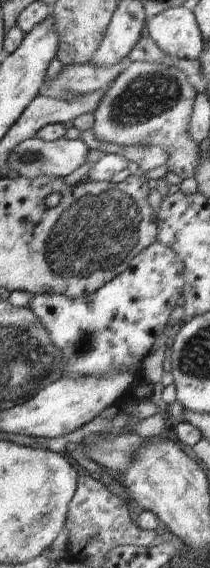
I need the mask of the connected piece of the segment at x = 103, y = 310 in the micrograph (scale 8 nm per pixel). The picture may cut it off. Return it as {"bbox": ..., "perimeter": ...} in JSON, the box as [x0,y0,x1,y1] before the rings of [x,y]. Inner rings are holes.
{"bbox":[27,242,185,377],"perimeter":[[[154,242],[146,249],[143,249],[136,257],[134,257],[134,259],[132,259],[132,261],[130,261],[126,271],[123,271],[120,275],[117,275],[114,279],[112,279],[112,281],[106,282],[106,285],[103,285],[100,289],[98,289],[98,291],[76,299],[62,294],[38,294],[31,297],[27,307],[30,308],[36,314],[36,317],[38,317],[38,319],[44,324],[44,327],[48,330],[49,336],[54,342],[54,345],[62,350],[63,362],[65,363],[65,373],[63,374],[63,377],[103,376],[105,373],[113,372],[114,370],[124,371],[132,366],[137,366],[137,363],[141,363],[141,361],[147,356],[147,353],[150,351],[152,345],[154,345],[154,342],[160,333],[166,332],[165,329],[167,327],[168,317],[170,317],[170,313],[172,313],[172,310],[175,308],[178,298],[183,295],[185,287],[183,277],[184,271],[184,262],[173,249],[170,249],[170,246],[164,245],[162,242]]]}

